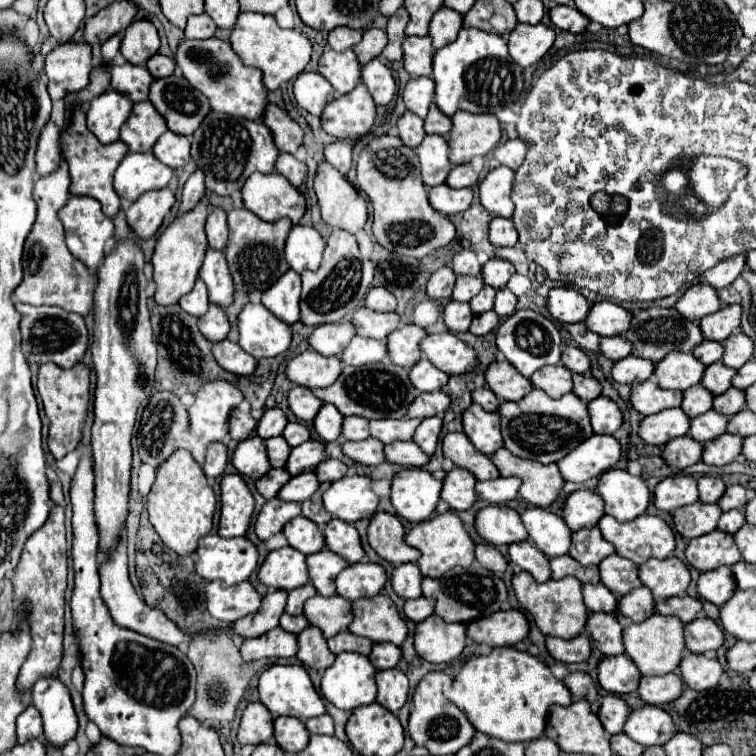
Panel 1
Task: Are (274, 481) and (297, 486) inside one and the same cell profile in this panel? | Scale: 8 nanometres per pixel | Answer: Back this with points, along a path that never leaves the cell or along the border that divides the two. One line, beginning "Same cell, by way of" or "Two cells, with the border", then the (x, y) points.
Two cells, with the border (276, 497), (276, 495), (281, 491), (281, 488), (285, 487), (285, 484), (289, 482), (292, 476)

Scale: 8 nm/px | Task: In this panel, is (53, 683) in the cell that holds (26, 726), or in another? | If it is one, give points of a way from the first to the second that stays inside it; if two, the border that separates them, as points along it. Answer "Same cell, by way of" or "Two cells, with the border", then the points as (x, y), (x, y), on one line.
Two cells, with the border (32, 703), (33, 706), (37, 708), (37, 710), (41, 713), (41, 718), (43, 719), (43, 738)

